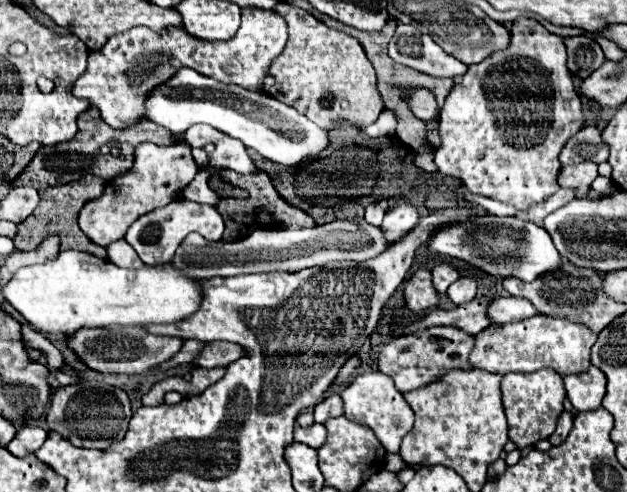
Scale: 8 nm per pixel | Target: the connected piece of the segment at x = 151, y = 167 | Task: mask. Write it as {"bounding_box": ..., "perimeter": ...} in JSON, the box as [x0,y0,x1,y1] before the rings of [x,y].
{"bounding_box":[79,144,199,246],"perimeter":[[[139,144],[135,150],[135,166],[129,174],[115,178],[105,186],[101,198],[95,198],[83,206],[79,212],[79,228],[99,246],[109,246],[115,240],[125,238],[129,226],[141,218],[145,212],[151,212],[159,206],[165,206],[171,200],[175,190],[183,190],[199,166],[191,156],[191,146],[175,144],[175,146],[155,146],[155,144]]]}

